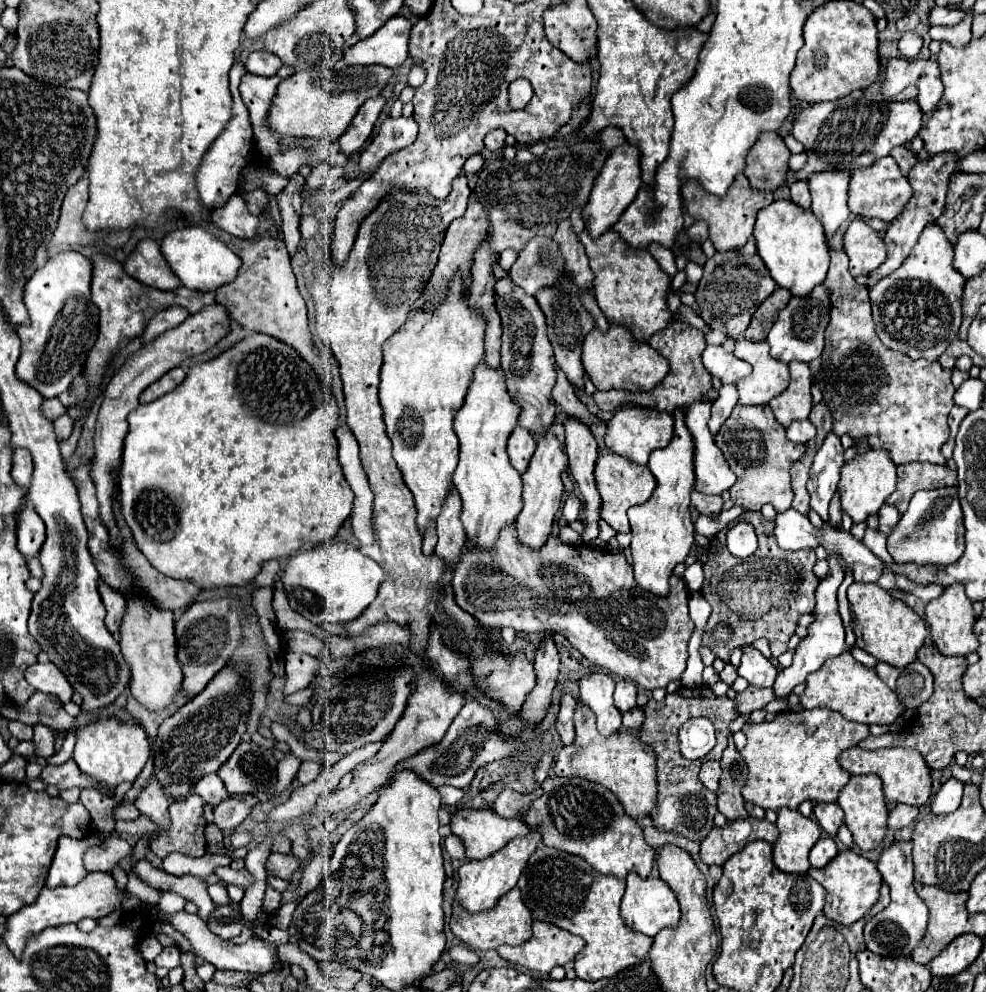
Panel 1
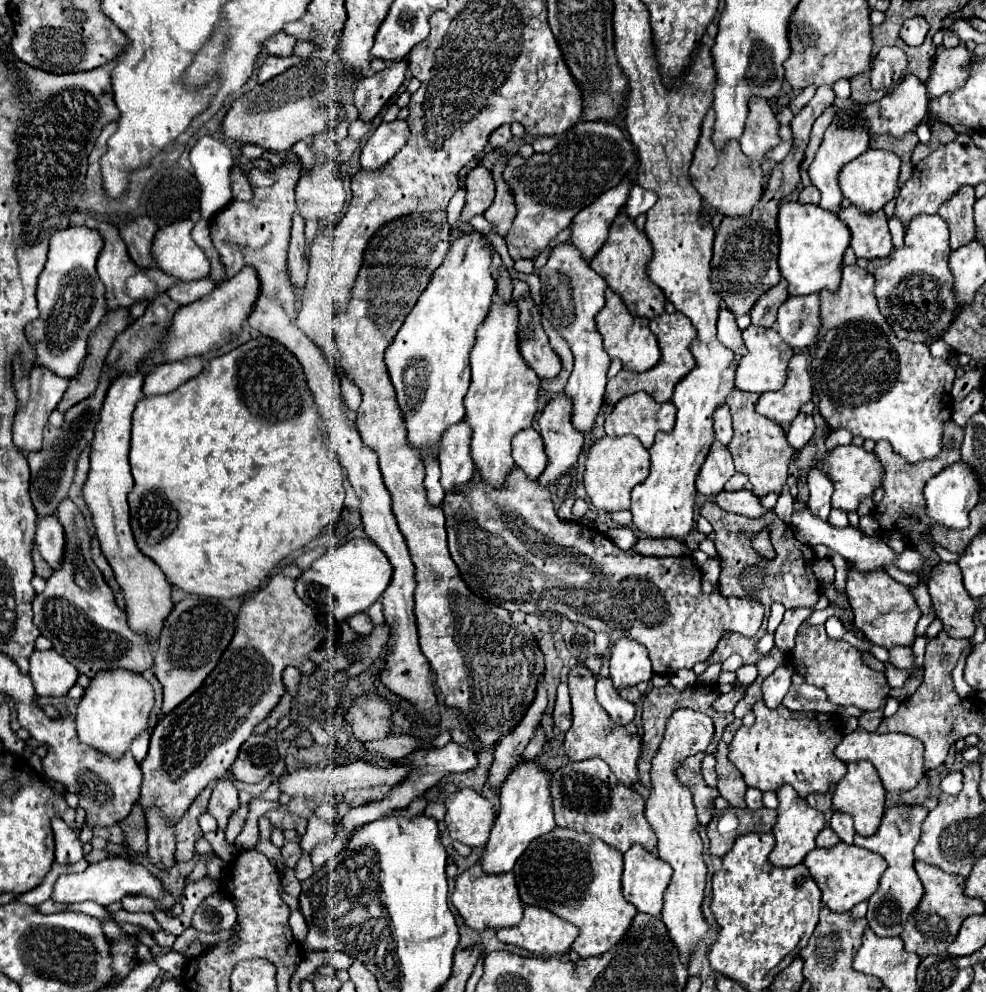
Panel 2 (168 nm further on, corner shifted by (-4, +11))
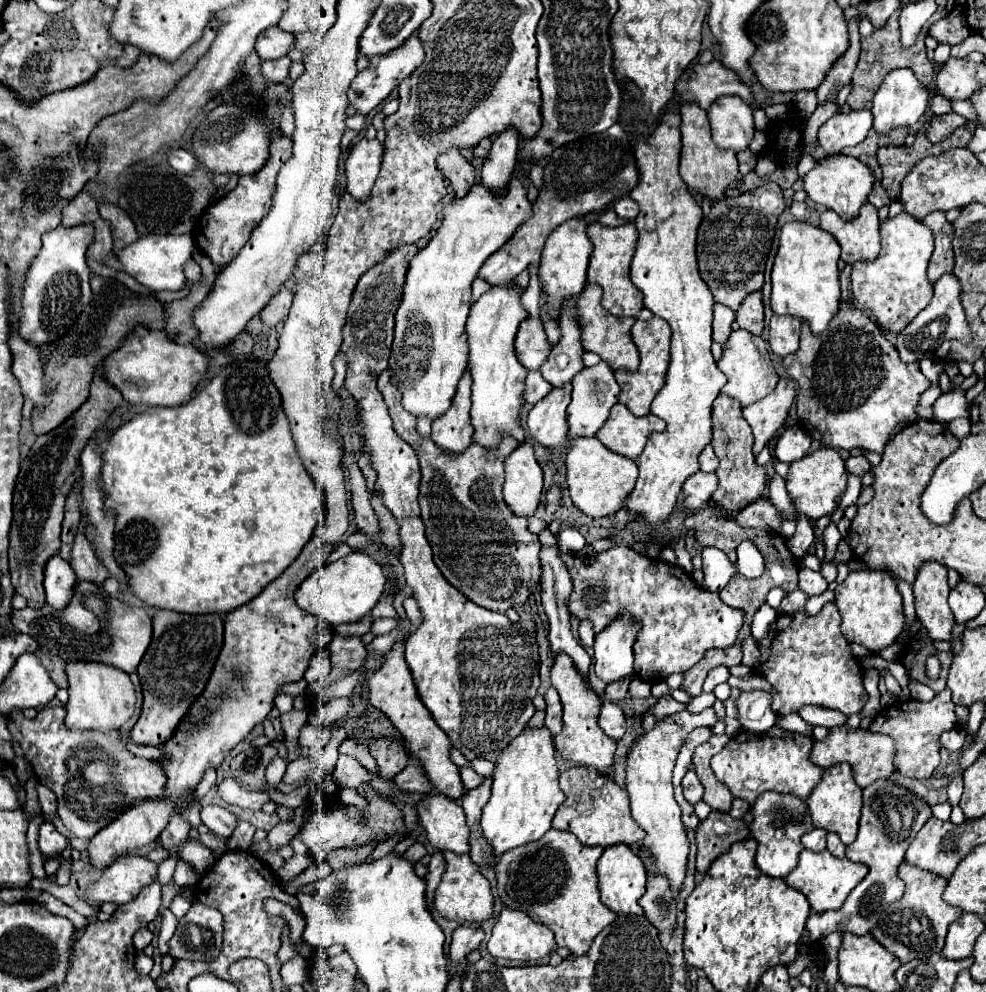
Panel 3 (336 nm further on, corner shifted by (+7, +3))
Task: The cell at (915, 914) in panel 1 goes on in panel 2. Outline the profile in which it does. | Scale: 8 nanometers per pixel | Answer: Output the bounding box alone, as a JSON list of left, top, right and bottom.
[854,806,928,936]

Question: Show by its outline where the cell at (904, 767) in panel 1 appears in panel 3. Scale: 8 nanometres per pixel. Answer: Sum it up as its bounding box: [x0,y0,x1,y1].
[811,726,895,788]

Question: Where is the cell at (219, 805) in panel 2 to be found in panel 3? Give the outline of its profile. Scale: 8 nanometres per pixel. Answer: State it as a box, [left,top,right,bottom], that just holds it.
[201,804,239,840]

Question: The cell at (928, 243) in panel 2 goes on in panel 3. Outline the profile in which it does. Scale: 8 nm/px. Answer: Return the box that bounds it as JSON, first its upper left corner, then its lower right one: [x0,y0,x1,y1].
[851,212,933,334]

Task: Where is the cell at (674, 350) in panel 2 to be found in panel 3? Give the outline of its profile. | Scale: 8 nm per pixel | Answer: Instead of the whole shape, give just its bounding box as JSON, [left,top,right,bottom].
[615,318,671,416]

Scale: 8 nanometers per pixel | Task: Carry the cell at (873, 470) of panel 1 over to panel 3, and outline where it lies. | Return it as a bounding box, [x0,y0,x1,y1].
[785,448,847,520]

